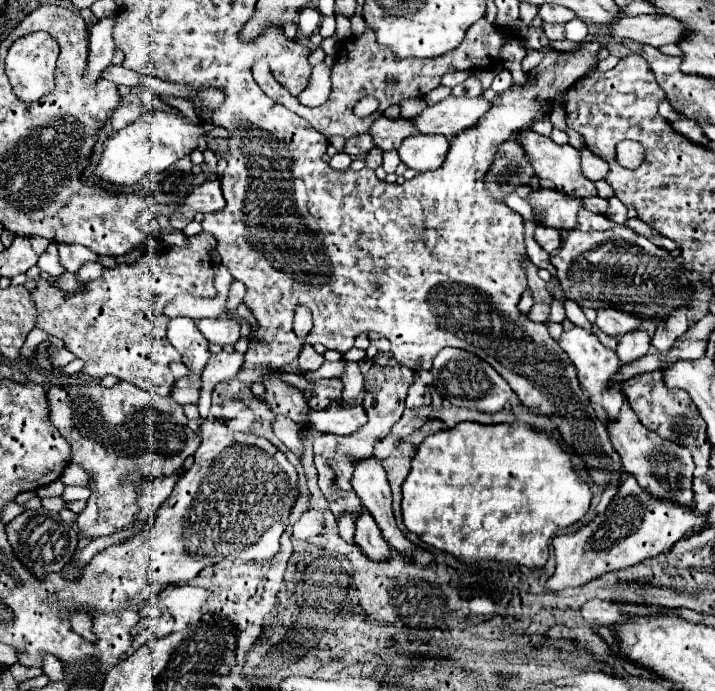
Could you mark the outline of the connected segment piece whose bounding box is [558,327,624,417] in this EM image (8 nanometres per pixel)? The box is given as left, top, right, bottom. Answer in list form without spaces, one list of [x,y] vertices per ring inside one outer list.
[[[574,327],[570,331],[564,331],[558,339],[558,345],[566,351],[566,355],[572,359],[572,363],[576,365],[578,369],[578,379],[580,379],[580,385],[584,387],[584,391],[588,391],[590,395],[590,401],[592,403],[600,403],[608,417],[614,417],[618,415],[620,407],[622,407],[622,401],[624,401],[624,393],[622,393],[622,385],[616,385],[616,387],[608,387],[608,381],[612,379],[612,375],[618,371],[618,357],[612,349],[604,347],[596,335],[592,335],[590,331],[582,329],[582,327]]]

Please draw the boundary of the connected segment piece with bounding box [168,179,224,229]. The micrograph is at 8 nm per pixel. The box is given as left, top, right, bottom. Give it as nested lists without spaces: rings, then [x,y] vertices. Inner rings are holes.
[[[212,179],[212,181],[202,183],[200,187],[194,187],[188,193],[188,199],[184,199],[184,203],[178,209],[174,209],[174,213],[168,213],[168,219],[174,229],[180,229],[180,219],[188,223],[192,221],[194,213],[214,213],[220,209],[224,209],[220,181]]]

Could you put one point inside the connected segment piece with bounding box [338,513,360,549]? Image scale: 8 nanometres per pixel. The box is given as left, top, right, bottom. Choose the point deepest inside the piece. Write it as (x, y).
(346, 526)

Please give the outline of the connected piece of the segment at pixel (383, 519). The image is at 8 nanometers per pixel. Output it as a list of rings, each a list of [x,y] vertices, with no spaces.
[[[372,455],[372,459],[364,459],[364,463],[360,463],[360,467],[356,467],[356,471],[354,471],[354,475],[352,475],[352,487],[354,487],[356,495],[360,495],[362,505],[364,505],[364,507],[372,513],[372,517],[376,519],[376,523],[378,523],[378,527],[382,529],[382,535],[384,535],[384,539],[388,541],[388,545],[394,547],[394,549],[400,551],[400,553],[412,555],[412,561],[414,561],[416,567],[426,567],[426,565],[430,563],[432,555],[430,555],[428,551],[416,549],[416,547],[402,535],[402,531],[396,527],[396,519],[394,519],[394,515],[392,515],[392,493],[390,493],[390,485],[388,485],[388,479],[386,479],[386,471],[384,471],[384,467],[382,467],[382,463],[380,463],[380,459],[378,459],[376,455]]]

